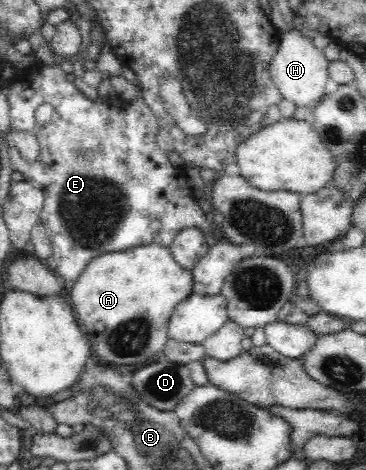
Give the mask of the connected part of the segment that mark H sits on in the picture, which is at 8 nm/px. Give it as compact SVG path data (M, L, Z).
M296 28L289 31L280 31L279 49L270 61L270 75L277 85L280 95L286 101L291 101L298 107L311 107L311 111L320 105L325 97L328 67L330 61L325 58L323 51L313 45L301 30Z

